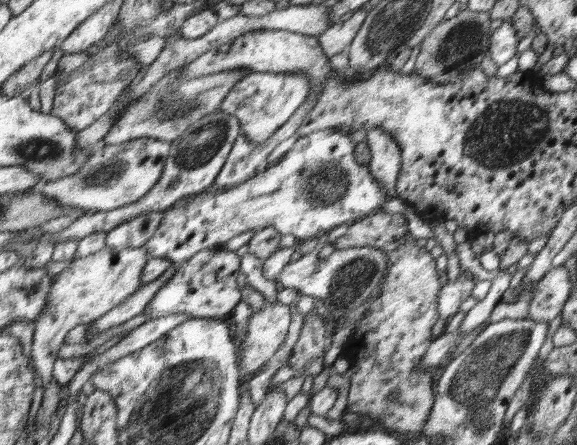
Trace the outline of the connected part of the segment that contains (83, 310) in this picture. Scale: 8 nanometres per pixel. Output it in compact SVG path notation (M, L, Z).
M105 246L90 256L76 258L72 266L59 274L59 279L54 284L53 295L49 298L48 311L36 322L33 360L37 374L43 380L44 390L50 383L54 383L55 366L60 359L60 348L64 346L67 336L77 326L90 325L134 292L140 291L143 287L140 285L141 270L148 259L148 249L143 246L121 251Z

